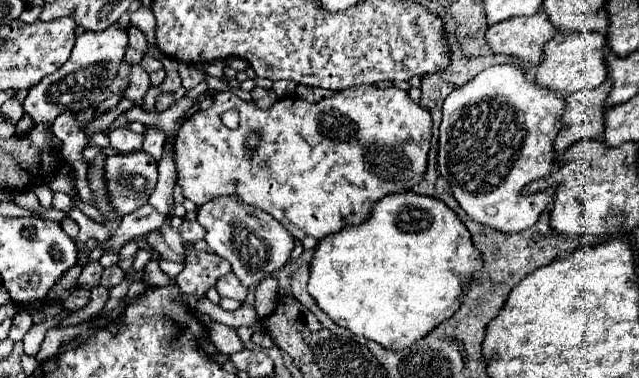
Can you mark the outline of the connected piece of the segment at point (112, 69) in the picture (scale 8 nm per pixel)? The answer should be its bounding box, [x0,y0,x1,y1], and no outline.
[23,23,129,123]

